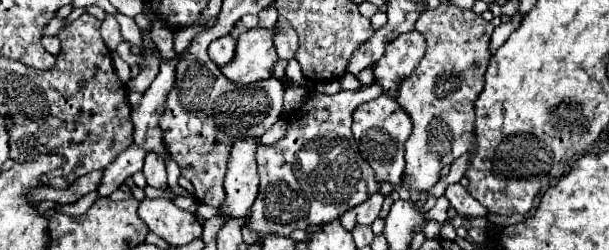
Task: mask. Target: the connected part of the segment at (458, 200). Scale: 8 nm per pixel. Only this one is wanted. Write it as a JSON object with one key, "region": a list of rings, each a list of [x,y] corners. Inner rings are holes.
{"region":[[[450,184],[444,194],[460,216],[486,216],[488,210],[473,198],[462,184]]]}

